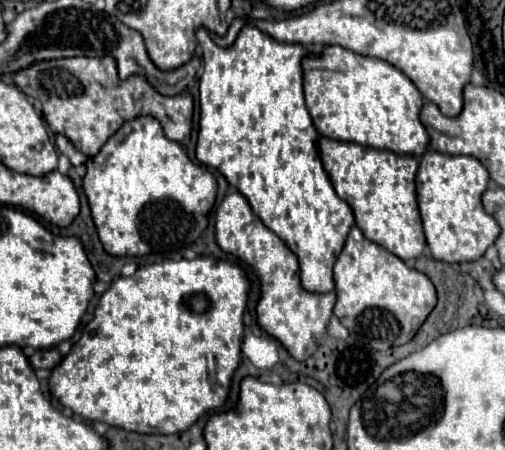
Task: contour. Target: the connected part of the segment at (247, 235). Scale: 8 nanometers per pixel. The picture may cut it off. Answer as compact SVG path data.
M241 192L227 194L217 208L215 236L223 252L229 252L231 256L245 262L261 280L257 324L269 336L279 340L295 360L307 360L317 350L317 340L327 332L327 324L333 314L335 292L311 294L301 288L297 256L249 210L249 202Z

